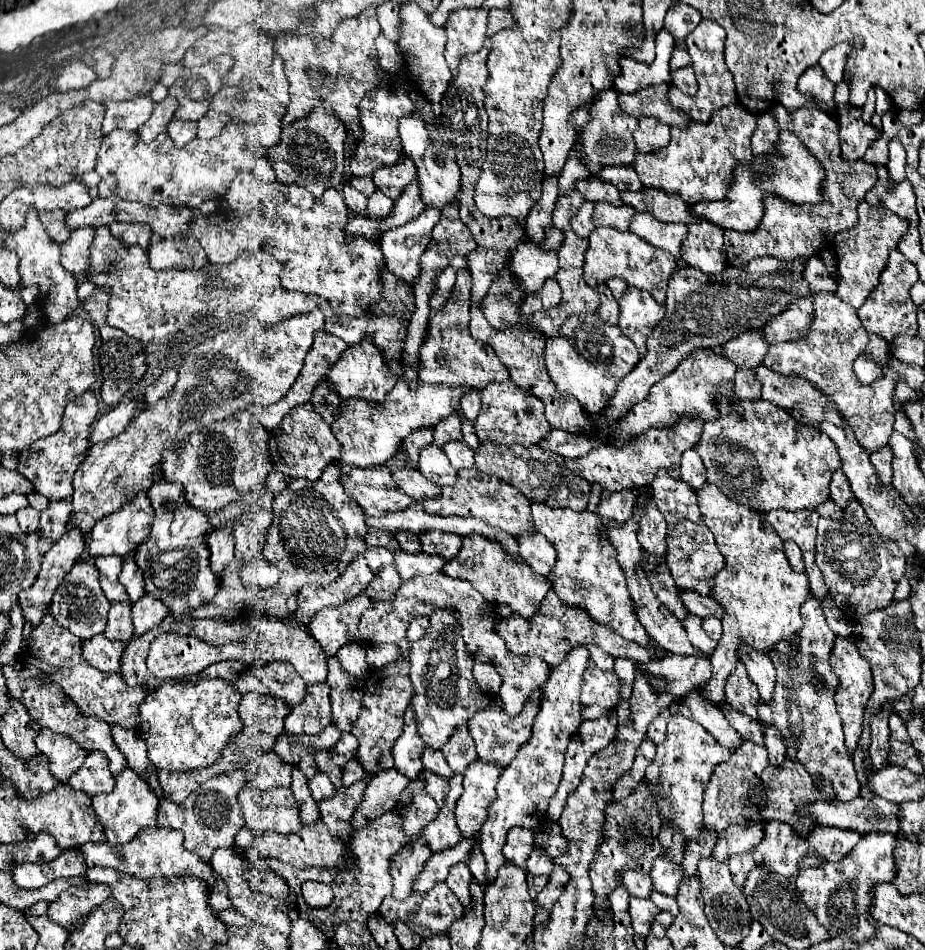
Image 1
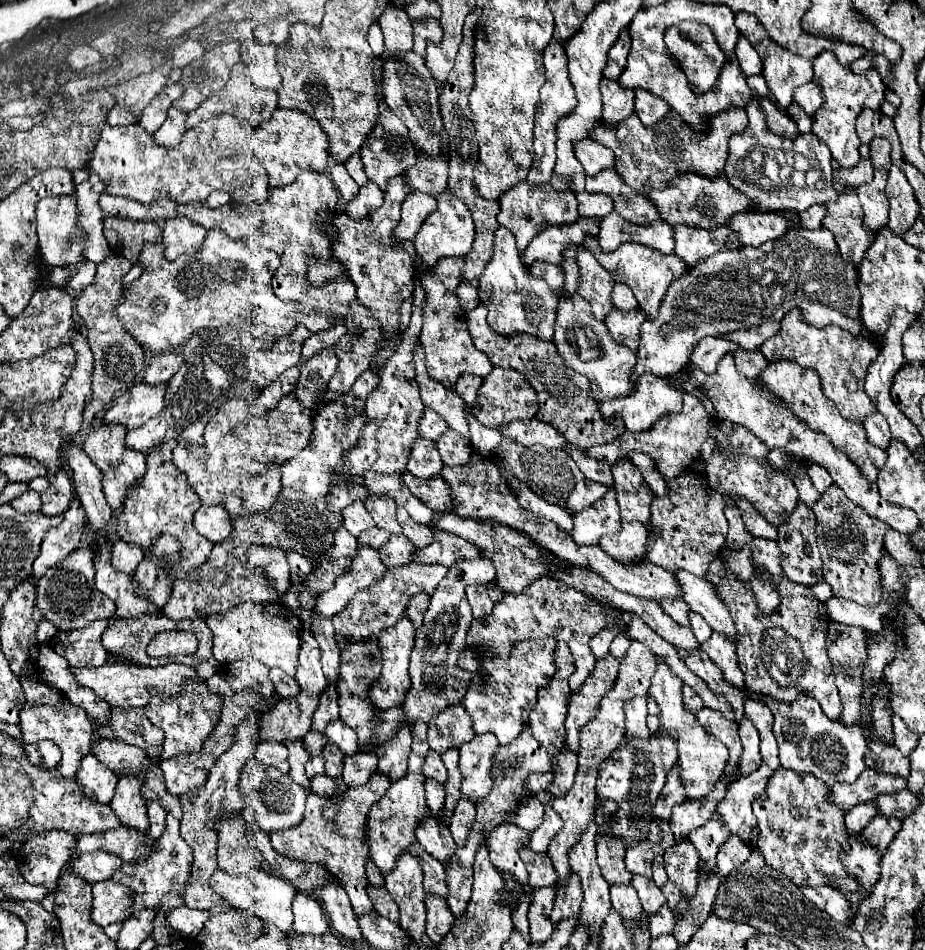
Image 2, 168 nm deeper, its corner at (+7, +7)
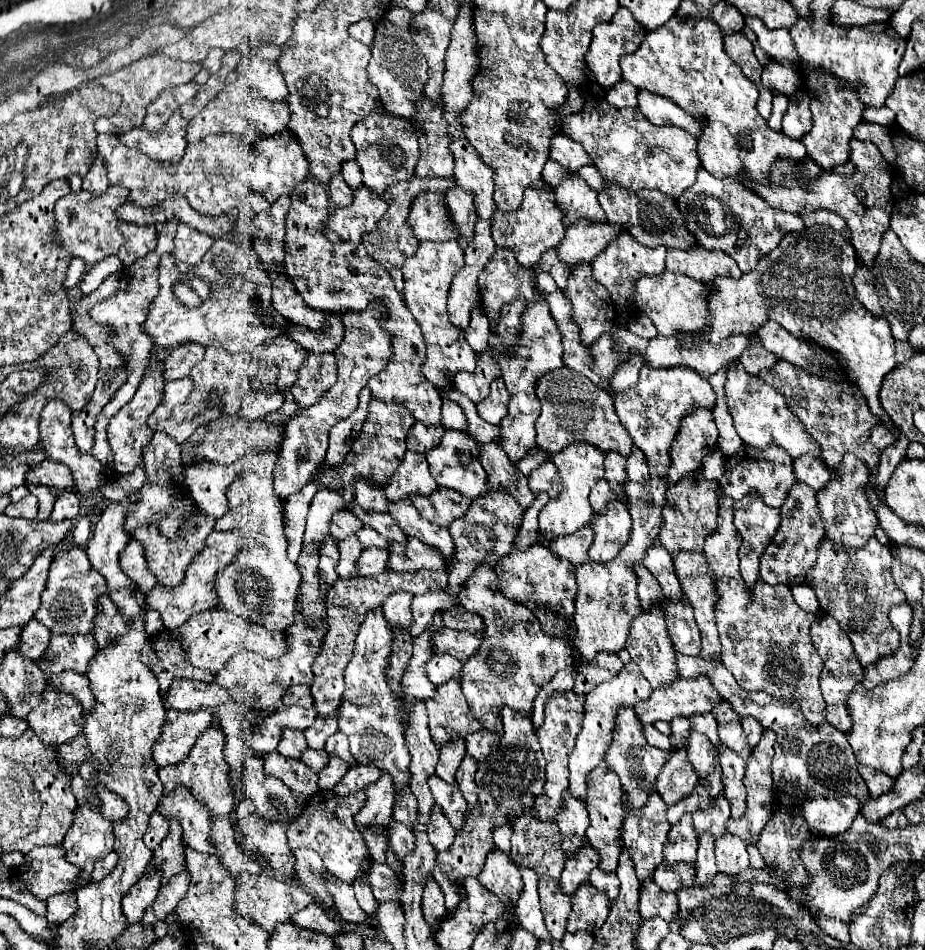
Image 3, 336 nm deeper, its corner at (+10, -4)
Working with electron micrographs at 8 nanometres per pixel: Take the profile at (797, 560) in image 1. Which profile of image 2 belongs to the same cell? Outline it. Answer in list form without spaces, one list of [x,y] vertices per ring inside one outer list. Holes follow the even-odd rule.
[[[732,502],[726,504],[724,514],[730,524],[726,546],[720,548],[712,564],[708,564],[706,580],[710,580],[710,584],[714,586],[718,600],[726,604],[732,622],[740,632],[740,640],[736,640],[736,656],[740,670],[744,672],[746,688],[786,702],[788,700],[792,702],[802,692],[806,692],[820,702],[820,708],[828,718],[838,720],[842,714],[842,704],[836,684],[832,680],[832,668],[828,664],[828,654],[826,654],[826,628],[830,622],[826,614],[826,606],[812,594],[808,586],[796,584],[788,580],[788,576],[784,576],[780,568],[782,554],[778,550],[778,544],[774,540],[750,536],[750,532],[742,522],[740,510]],[[744,546],[752,550],[752,562],[756,566],[766,568],[764,580],[772,580],[772,584],[776,584],[776,590],[780,592],[780,608],[776,608],[772,616],[764,616],[764,612],[760,612],[748,584],[736,580],[732,572],[728,572],[728,564],[724,562],[722,556],[724,550],[740,550]]]

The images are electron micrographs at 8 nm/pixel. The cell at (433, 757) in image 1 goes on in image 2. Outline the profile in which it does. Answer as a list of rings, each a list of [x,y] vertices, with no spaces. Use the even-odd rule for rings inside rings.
[[[432,750],[428,752],[428,756],[426,756],[426,760],[424,760],[422,772],[424,772],[426,778],[434,778],[434,780],[438,780],[438,782],[442,782],[442,784],[448,780],[448,774],[446,774],[446,768],[444,768],[444,764],[442,764],[442,758],[436,756],[436,752],[432,752]]]

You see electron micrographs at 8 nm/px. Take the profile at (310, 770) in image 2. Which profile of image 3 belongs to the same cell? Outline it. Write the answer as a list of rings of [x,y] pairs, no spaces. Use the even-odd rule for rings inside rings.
[[[305,751],[305,755],[301,755],[301,761],[315,773],[319,773],[321,769],[325,769],[325,763],[327,763],[329,755],[325,751]]]

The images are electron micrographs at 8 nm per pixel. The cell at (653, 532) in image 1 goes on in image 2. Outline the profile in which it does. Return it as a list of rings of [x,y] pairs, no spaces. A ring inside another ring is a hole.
[[[620,460],[620,464],[612,466],[612,476],[622,518],[648,522],[654,496],[648,484],[644,484],[638,468],[630,460]]]

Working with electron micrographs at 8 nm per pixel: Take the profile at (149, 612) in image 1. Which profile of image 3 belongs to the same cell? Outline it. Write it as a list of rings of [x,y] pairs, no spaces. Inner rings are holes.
[[[197,513],[197,523],[193,523],[193,527],[189,527],[191,535],[185,535],[185,539],[179,539],[179,543],[169,543],[169,539],[165,539],[163,535],[157,535],[157,527],[141,527],[141,531],[137,531],[135,539],[139,543],[143,543],[143,547],[145,547],[147,569],[155,575],[159,585],[173,589],[183,581],[189,563],[199,555],[201,547],[205,545],[205,537],[211,533],[213,525],[215,525],[213,519],[209,519],[203,513]]]

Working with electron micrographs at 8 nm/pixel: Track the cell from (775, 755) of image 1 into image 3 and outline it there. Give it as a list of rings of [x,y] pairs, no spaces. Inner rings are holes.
[[[770,729],[763,731],[763,737],[761,741],[757,743],[757,747],[753,749],[751,757],[747,759],[747,769],[745,769],[745,787],[747,787],[747,811],[743,817],[739,819],[729,819],[725,823],[727,827],[727,833],[731,835],[737,835],[741,837],[745,843],[755,843],[757,841],[757,835],[761,833],[761,829],[765,827],[765,823],[771,819],[771,805],[773,805],[773,777],[771,777],[771,759],[774,756],[774,743],[776,740],[776,734]]]

